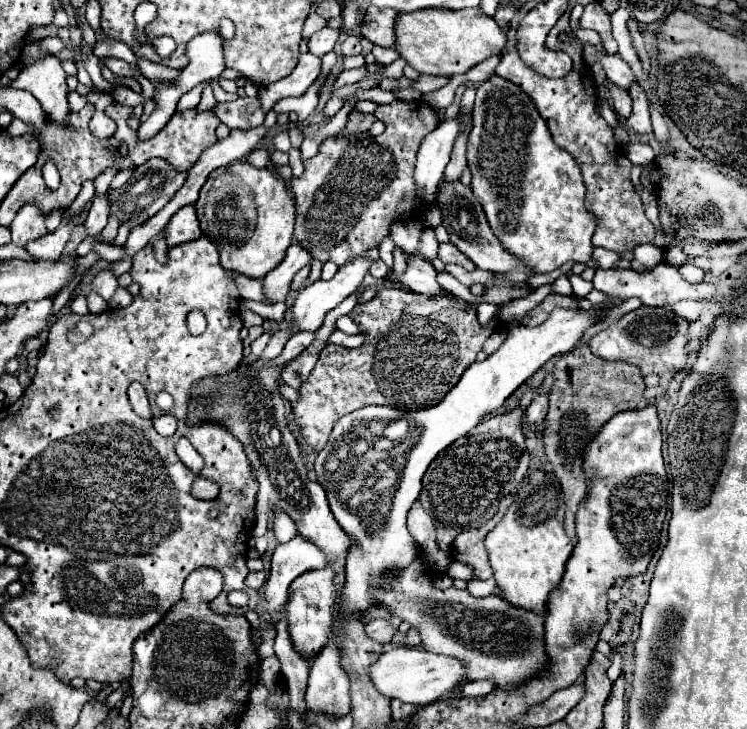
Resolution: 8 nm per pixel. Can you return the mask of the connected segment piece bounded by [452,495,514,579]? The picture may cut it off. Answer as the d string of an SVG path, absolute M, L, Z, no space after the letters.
M514 495L504 497L500 501L500 509L496 511L496 515L488 523L484 523L478 529L468 529L468 531L460 533L452 543L452 559L470 565L476 579L490 579L492 577L488 553L484 549L484 537L488 535L488 531L492 531L502 521L508 505L512 505L512 503L514 503Z

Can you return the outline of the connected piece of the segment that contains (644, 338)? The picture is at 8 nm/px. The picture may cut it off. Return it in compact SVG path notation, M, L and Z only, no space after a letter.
M640 307L592 337L590 349L602 359L636 365L642 375L678 375L686 365L686 333L690 321L662 307Z

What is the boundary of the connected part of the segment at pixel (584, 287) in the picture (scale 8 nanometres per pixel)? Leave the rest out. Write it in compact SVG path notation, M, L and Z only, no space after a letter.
M572 275L572 277L570 277L570 283L572 283L572 289L574 289L574 293L576 293L578 297L586 297L586 295L592 291L592 283L590 283L590 281L584 281L584 279L578 277L578 275Z

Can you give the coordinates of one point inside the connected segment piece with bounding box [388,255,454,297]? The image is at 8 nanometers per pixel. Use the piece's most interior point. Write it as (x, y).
(421, 277)

